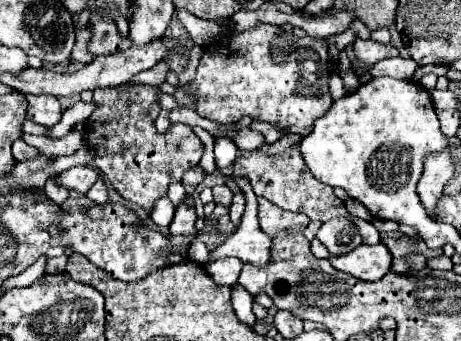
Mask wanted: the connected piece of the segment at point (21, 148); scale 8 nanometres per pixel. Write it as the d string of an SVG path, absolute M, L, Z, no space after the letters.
M19 138L19 140L13 142L13 156L15 156L17 162L25 162L25 160L29 160L29 158L39 158L39 152L37 152L35 148L27 146L27 144Z

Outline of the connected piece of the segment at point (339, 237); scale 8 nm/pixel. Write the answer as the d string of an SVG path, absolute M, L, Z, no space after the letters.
M343 216L325 222L317 232L317 240L329 250L331 256L347 254L361 244L361 236L355 224Z

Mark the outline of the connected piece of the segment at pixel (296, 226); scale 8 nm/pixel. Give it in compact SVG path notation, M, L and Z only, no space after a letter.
M259 198L259 224L261 224L261 230L267 232L269 236L277 236L285 230L301 234L309 223L310 219L305 214L285 212L279 206L267 202L265 198Z

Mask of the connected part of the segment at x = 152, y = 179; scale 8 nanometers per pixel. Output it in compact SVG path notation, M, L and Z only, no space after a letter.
M121 84L117 88L101 88L93 92L93 104L95 112L85 122L87 144L91 150L97 150L93 162L125 200L149 212L155 200L167 194L171 182L181 182L183 172L199 164L203 144L189 126L171 124L167 132L157 132L157 86Z

